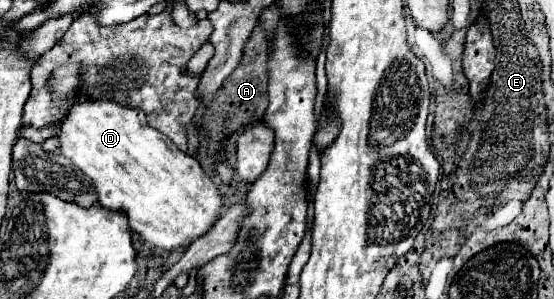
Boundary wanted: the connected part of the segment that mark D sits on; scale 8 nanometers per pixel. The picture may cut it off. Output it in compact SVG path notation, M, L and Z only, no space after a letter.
M63 65L49 79L53 105L59 107L63 101L71 103L67 107L65 119L57 123L59 131L57 139L61 141L59 153L69 157L73 165L77 165L87 177L93 179L93 185L99 193L99 203L105 209L125 213L129 217L131 229L137 231L147 245L155 245L161 249L171 251L177 245L191 243L193 239L207 233L219 217L223 199L213 181L209 179L209 175L197 163L197 159L179 151L169 137L149 127L145 113L141 109L127 109L111 101L87 101L87 97L77 93L79 85L81 85L79 65Z

